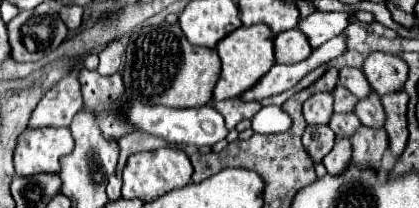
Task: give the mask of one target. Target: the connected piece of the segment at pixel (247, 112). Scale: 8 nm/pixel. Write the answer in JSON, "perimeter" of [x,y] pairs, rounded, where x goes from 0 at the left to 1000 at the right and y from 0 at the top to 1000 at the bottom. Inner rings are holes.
{"perimeter":[[[554,476],[554,486],[516,486],[511,514],[535,553],[544,620],[558,620],[578,572],[606,572],[606,553],[625,524],[625,505],[616,486],[587,495],[573,476]]]}

